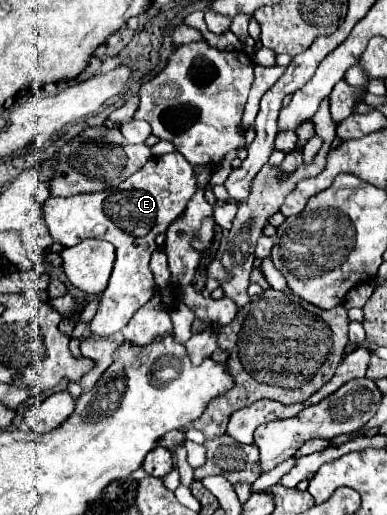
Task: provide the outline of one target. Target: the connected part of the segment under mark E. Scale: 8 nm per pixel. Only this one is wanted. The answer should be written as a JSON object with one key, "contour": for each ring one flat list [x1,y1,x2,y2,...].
{"contour":[[181,152,151,158,143,168,131,174,119,186,93,194,77,194,69,198,49,198,43,214,49,234,61,246,75,246,85,238,101,238,115,246,116,259,107,290,101,294,101,306,91,320,91,332,109,336,121,330,131,316,149,302,157,290,149,270,149,258,155,252,155,236,163,234,177,220,187,202,197,192,197,174]]}

